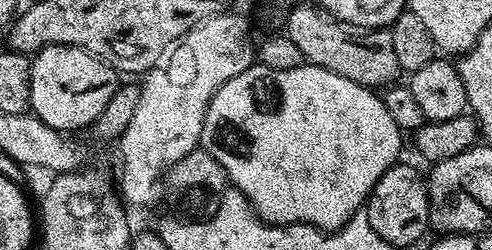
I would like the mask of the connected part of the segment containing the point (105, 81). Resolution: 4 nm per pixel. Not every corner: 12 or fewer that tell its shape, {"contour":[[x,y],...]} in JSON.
{"contour":[[50,45],[31,62],[30,112],[86,130],[120,74],[89,51]]}

